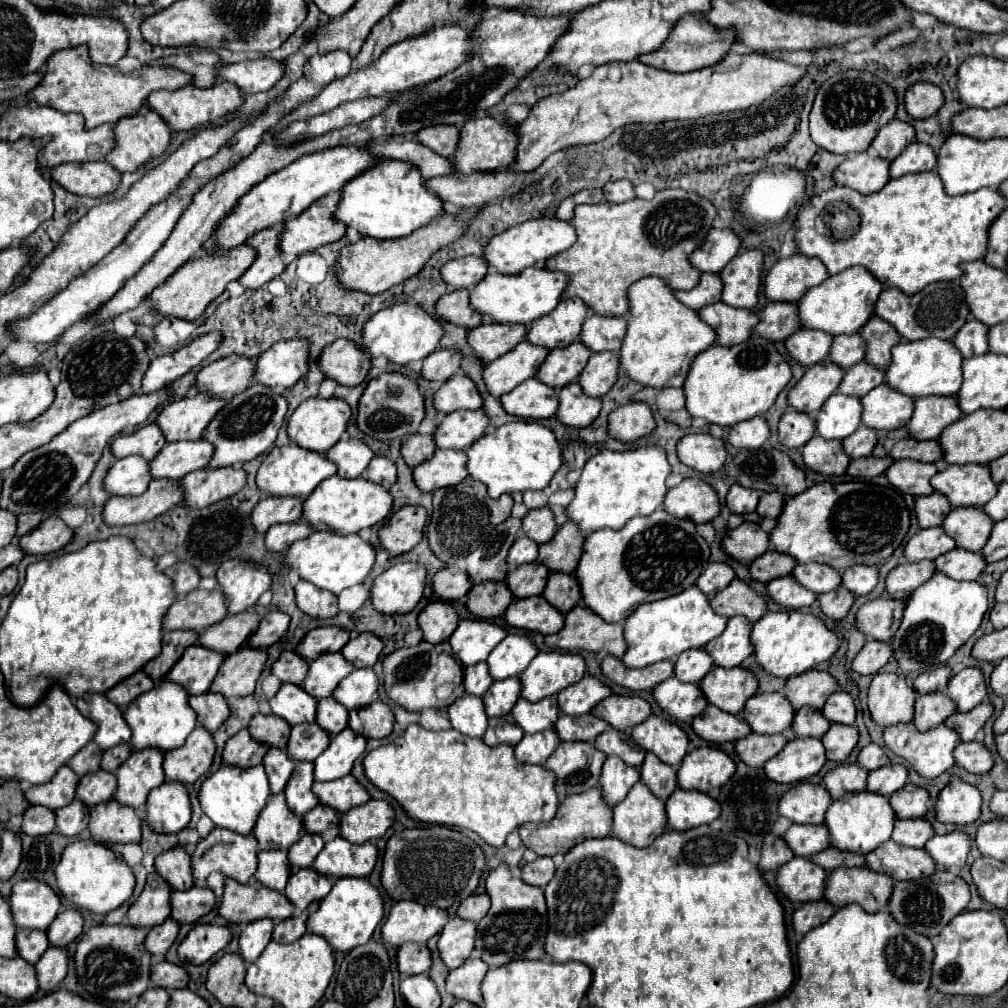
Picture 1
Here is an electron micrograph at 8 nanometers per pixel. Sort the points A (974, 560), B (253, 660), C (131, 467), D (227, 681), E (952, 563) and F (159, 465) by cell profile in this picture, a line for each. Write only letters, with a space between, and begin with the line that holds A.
A E
B D
C
F

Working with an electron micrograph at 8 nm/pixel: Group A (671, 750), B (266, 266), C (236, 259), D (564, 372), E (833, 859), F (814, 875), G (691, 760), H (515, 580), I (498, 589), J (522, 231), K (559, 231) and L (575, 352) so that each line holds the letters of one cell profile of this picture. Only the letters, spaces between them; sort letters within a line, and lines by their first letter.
A
B
C
D L
E
F
G
H
I
J K

